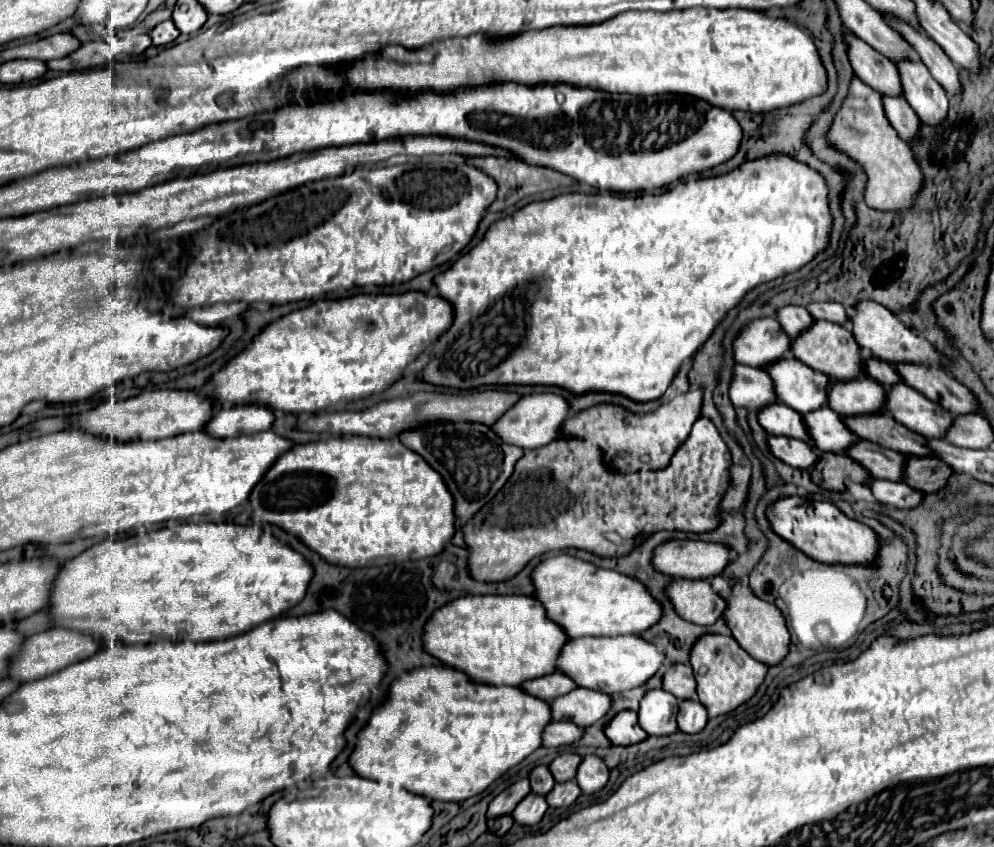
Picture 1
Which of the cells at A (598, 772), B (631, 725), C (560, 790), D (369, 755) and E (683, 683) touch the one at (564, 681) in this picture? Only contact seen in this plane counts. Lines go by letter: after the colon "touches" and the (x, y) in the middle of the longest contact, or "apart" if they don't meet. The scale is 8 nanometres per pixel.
A: apart
B: apart
C: apart
D: touches (534, 695)
E: apart

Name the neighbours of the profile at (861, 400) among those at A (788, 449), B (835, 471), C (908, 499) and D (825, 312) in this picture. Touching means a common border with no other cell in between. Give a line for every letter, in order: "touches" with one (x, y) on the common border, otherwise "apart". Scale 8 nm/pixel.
A: apart
B: apart
C: apart
D: apart

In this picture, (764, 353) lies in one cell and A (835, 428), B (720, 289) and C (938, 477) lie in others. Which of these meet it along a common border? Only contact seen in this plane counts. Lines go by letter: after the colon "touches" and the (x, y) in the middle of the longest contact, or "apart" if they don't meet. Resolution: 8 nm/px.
A: apart
B: apart
C: apart

